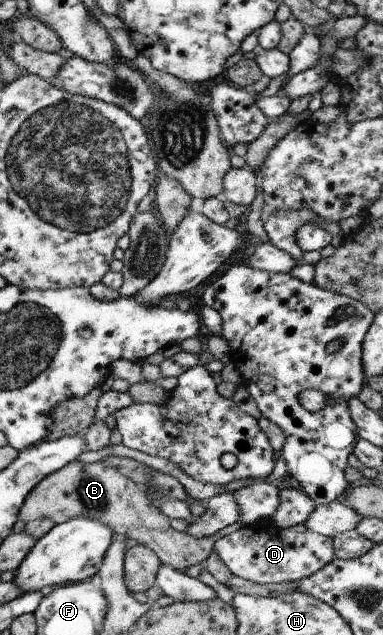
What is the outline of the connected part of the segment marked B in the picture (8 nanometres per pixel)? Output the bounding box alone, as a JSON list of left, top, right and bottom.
[16,461,216,572]

